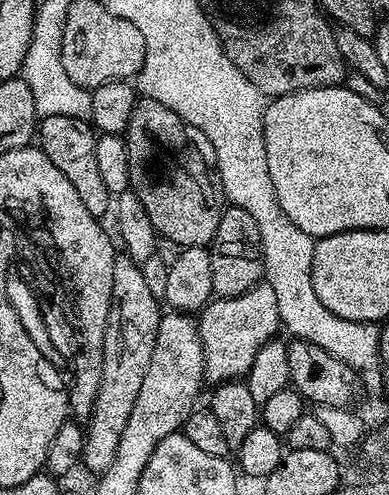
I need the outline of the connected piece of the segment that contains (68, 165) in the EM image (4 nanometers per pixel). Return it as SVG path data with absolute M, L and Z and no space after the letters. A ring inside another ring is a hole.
M69 115L43 117L38 123L38 143L46 153L46 157L50 157L54 165L58 165L58 169L66 176L66 181L74 185L82 205L86 205L86 209L90 209L90 213L94 216L104 217L107 211L109 214L110 196L106 184L98 174L98 164L94 158L96 135L93 128L85 120L75 119Z

